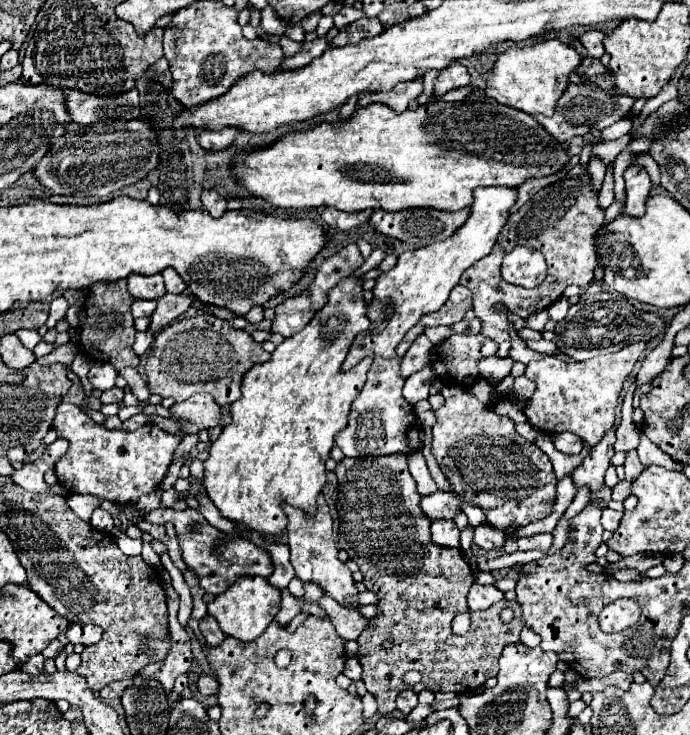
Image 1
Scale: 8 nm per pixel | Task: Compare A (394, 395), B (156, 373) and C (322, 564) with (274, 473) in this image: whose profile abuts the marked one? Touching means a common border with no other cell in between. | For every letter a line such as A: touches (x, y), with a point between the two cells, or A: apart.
A: touches (356, 365)
B: touches (243, 376)
C: touches (299, 509)

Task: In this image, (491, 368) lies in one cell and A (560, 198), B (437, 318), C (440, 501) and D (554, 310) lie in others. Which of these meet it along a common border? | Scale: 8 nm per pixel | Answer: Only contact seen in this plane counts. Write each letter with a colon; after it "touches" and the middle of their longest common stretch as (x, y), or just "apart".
A: touches (501, 356)
B: apart
C: apart
D: apart

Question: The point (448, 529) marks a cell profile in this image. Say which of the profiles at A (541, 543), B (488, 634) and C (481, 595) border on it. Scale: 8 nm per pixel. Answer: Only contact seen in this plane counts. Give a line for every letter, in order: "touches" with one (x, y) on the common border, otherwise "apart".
A: apart
B: touches (436, 543)
C: apart

